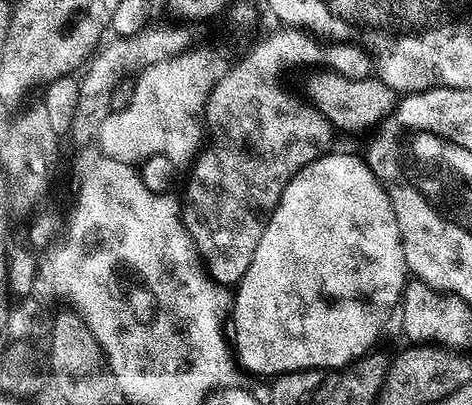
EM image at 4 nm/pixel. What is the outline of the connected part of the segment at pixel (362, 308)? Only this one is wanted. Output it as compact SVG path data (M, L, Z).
M332 151L318 157L289 181L280 203L274 209L273 215L270 216L269 223L265 225L260 244L250 264L250 270L244 274L236 287L231 304L230 325L232 328L232 349L236 354L237 364L241 368L243 365L250 373L259 373L260 376L269 377L269 379L305 369L332 371L338 367L340 367L339 369L345 368L365 356L375 346L373 344L378 339L388 313L401 300L407 280L408 270L404 259L402 236L399 233L395 211L385 186L376 179L370 166L359 154L356 156Z

